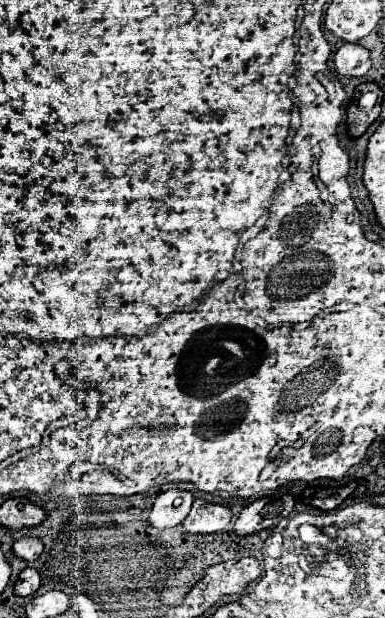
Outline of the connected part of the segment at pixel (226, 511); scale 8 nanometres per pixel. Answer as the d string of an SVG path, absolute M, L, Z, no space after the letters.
M196 498L182 526L186 534L212 534L212 532L222 532L224 528L228 528L232 518L234 518L232 506L212 504L212 502L202 504L202 500Z

